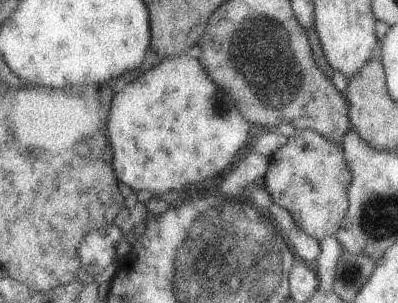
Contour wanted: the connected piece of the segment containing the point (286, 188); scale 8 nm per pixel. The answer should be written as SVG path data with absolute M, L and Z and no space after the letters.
M299 129L288 143L272 155L264 185L273 199L273 203L280 203L294 215L300 229L308 235L324 241L326 236L335 236L342 228L343 221L349 211L349 188L353 183L353 173L345 160L345 150L338 142L328 141L322 133L315 129Z

